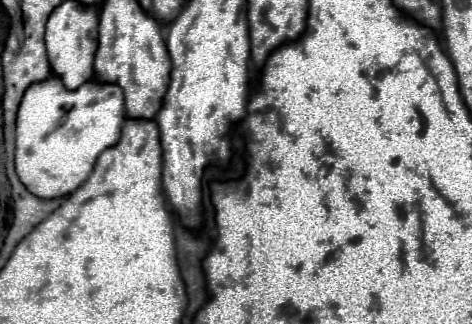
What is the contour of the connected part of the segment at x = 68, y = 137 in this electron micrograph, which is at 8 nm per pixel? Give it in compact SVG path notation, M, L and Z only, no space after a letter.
M50 75L42 83L32 83L22 97L16 117L16 173L20 181L32 195L40 199L54 199L72 193L88 179L98 155L106 147L118 143L124 119L124 93L116 83L90 79L74 91L68 91L58 75Z

